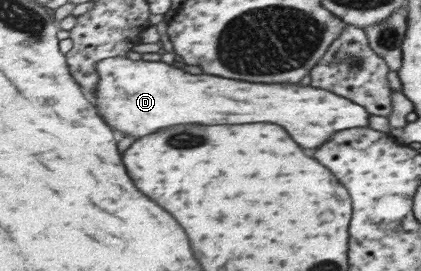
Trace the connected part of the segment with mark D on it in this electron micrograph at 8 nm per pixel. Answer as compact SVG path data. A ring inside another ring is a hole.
M125 56L107 58L97 65L101 78L97 107L103 111L107 123L117 127L125 137L141 139L159 129L187 123L277 123L291 131L291 137L301 147L315 149L337 131L369 125L371 113L361 104L315 87L245 83L217 75L193 75L163 61L133 60Z

